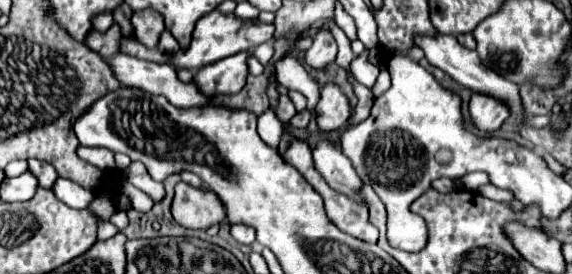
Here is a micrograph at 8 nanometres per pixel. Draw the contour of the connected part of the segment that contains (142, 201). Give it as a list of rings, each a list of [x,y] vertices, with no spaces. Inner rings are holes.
[[[124,185],[124,189],[126,189],[126,193],[128,193],[128,197],[132,199],[132,207],[136,209],[136,211],[150,211],[150,207],[154,205],[154,201],[144,193],[144,191],[140,191],[140,189],[136,189],[134,185]]]

